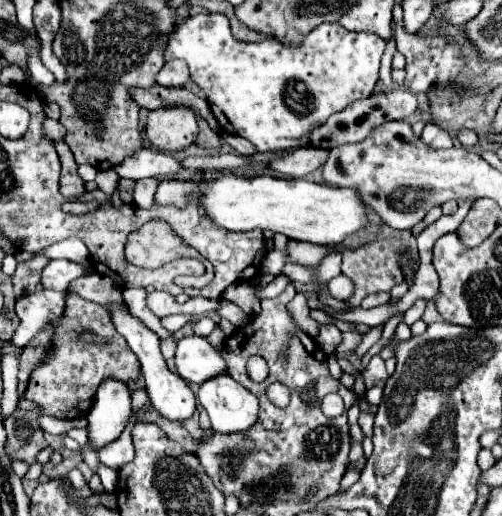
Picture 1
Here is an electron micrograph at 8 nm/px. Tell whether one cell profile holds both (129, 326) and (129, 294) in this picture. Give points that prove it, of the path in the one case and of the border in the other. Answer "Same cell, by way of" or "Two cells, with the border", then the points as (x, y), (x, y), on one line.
Two cells, with the border (126, 307), (134, 317), (137, 317), (150, 331), (153, 331), (161, 338)

